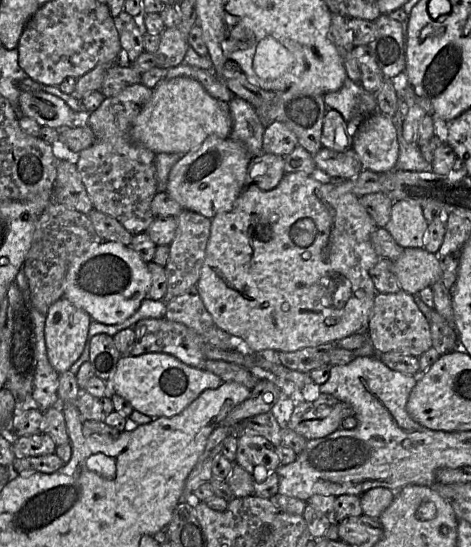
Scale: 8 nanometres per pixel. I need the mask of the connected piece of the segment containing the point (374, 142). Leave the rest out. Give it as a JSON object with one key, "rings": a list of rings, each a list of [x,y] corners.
{"rings":[[[379,112],[366,117],[353,135],[352,150],[364,169],[376,173],[396,169],[399,143],[392,119]]]}

